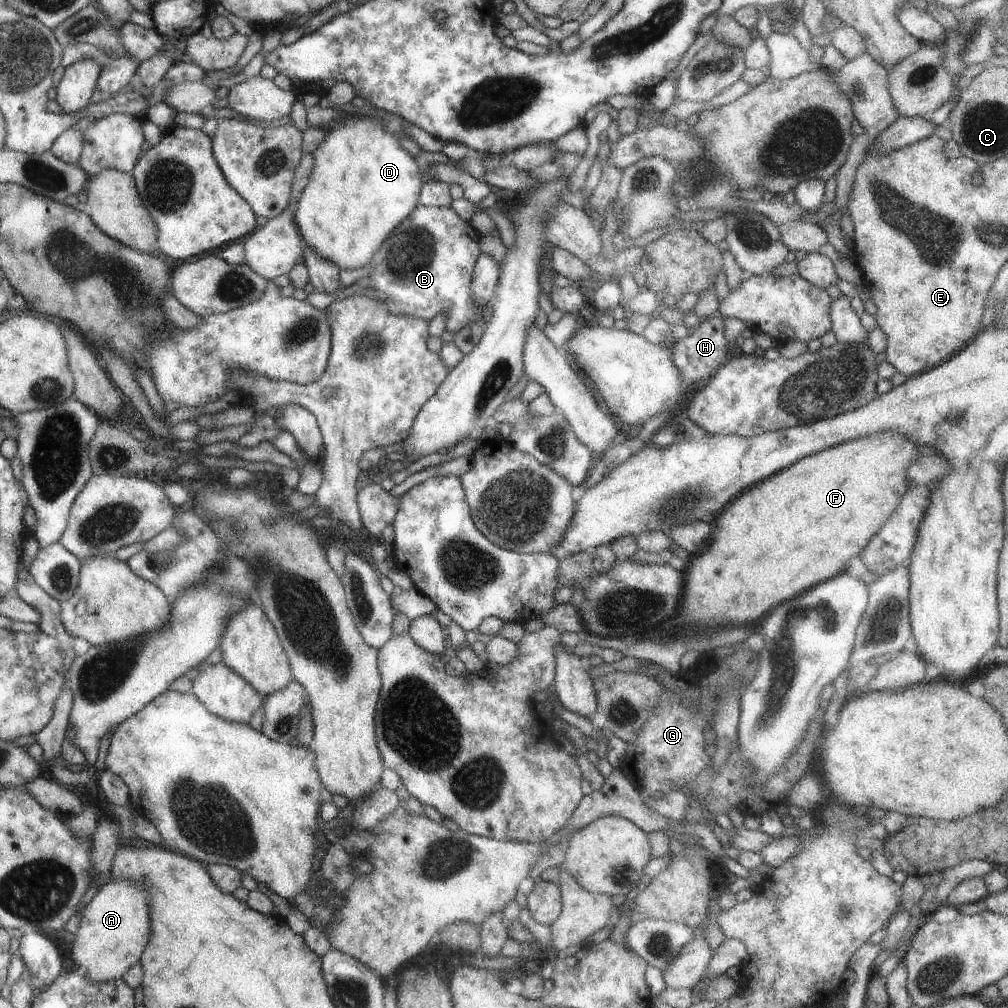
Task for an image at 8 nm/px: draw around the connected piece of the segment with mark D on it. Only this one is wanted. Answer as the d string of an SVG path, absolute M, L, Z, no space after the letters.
M367 116L339 117L333 126L323 128L325 138L312 152L313 168L293 208L295 228L302 244L317 256L333 262L339 270L365 266L391 230L395 230L416 207L423 184L414 156L399 146L399 135L385 130L380 119Z

